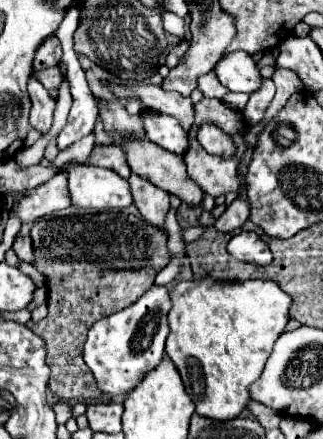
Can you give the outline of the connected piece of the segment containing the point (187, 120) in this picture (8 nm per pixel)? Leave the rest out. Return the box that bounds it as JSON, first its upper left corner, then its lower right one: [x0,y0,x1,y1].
[111,85,195,132]

